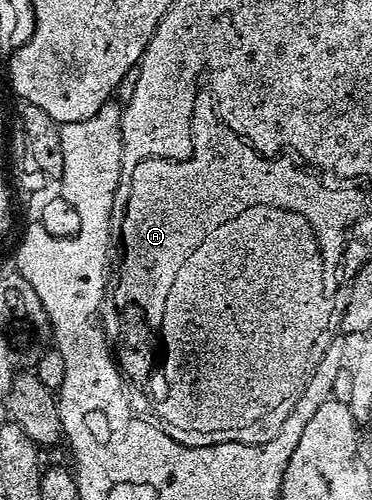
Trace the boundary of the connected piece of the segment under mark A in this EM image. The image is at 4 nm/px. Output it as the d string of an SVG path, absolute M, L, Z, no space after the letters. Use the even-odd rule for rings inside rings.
M200 104L195 122L194 149L190 158L183 162L146 158L135 170L129 171L130 191L126 194L126 211L122 214L120 245L120 252L126 255L126 263L119 256L109 259L110 277L106 281L105 296L100 307L100 321L103 334L112 343L135 413L152 414L150 416L155 419L163 418L158 420L167 427L175 426L190 434L215 434L215 439L243 442L249 446L259 446L272 440L276 432L284 428L284 420L288 420L292 408L296 408L296 400L300 400L312 372L316 372L320 356L324 356L330 347L326 342L326 322L330 322L330 294L334 294L334 261L342 258L348 227L356 218L356 213L350 207L348 191L325 186L318 179L321 177L317 173L308 172L305 165L289 160L294 161L286 156L257 154L243 138L236 137L225 123L212 116L206 105ZM148 313L152 324L160 331L165 350L164 362L152 362L152 344L148 344Z

